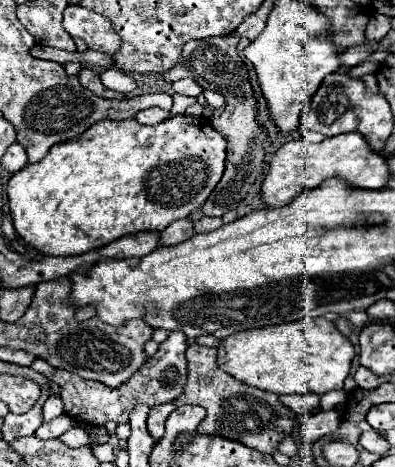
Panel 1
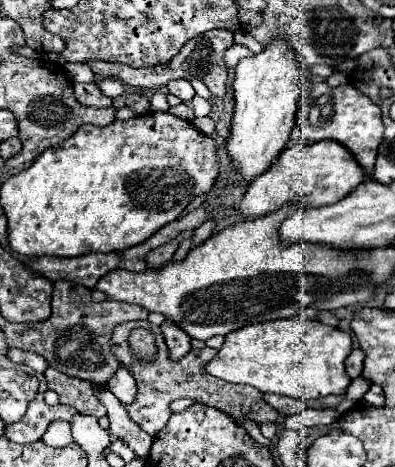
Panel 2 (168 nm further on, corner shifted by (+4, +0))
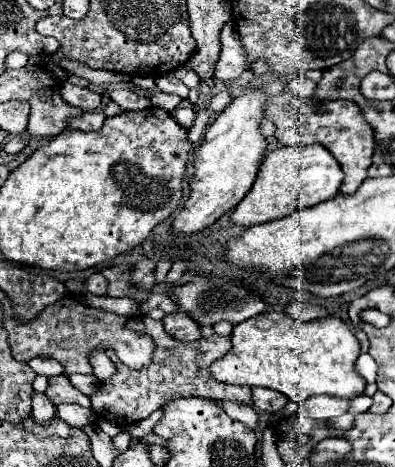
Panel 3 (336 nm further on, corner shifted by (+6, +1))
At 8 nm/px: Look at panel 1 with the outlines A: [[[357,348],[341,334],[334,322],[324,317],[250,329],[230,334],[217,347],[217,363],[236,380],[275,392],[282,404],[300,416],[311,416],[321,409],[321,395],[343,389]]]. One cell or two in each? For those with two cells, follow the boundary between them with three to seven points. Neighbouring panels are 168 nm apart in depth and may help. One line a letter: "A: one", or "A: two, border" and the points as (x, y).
A: two, border (279, 395), (299, 392), (317, 393), (320, 395)

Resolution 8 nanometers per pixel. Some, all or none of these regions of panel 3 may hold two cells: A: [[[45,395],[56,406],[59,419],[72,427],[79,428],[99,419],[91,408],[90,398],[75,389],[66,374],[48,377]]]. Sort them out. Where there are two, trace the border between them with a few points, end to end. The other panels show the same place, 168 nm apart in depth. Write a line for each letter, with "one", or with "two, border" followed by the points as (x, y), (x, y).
A: two, border (56, 406), (67, 402), (90, 408)

